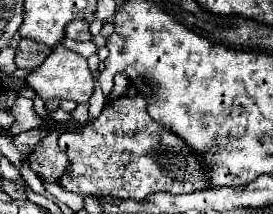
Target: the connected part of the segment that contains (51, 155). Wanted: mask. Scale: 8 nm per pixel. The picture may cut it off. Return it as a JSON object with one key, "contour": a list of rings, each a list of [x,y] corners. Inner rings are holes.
{"contour":[[[58,124],[48,136],[40,140],[40,144],[36,144],[34,152],[28,156],[28,164],[40,180],[58,182],[62,178],[62,172],[66,172],[70,166],[68,156],[58,148],[58,136],[66,132],[66,126],[68,124]]]}

